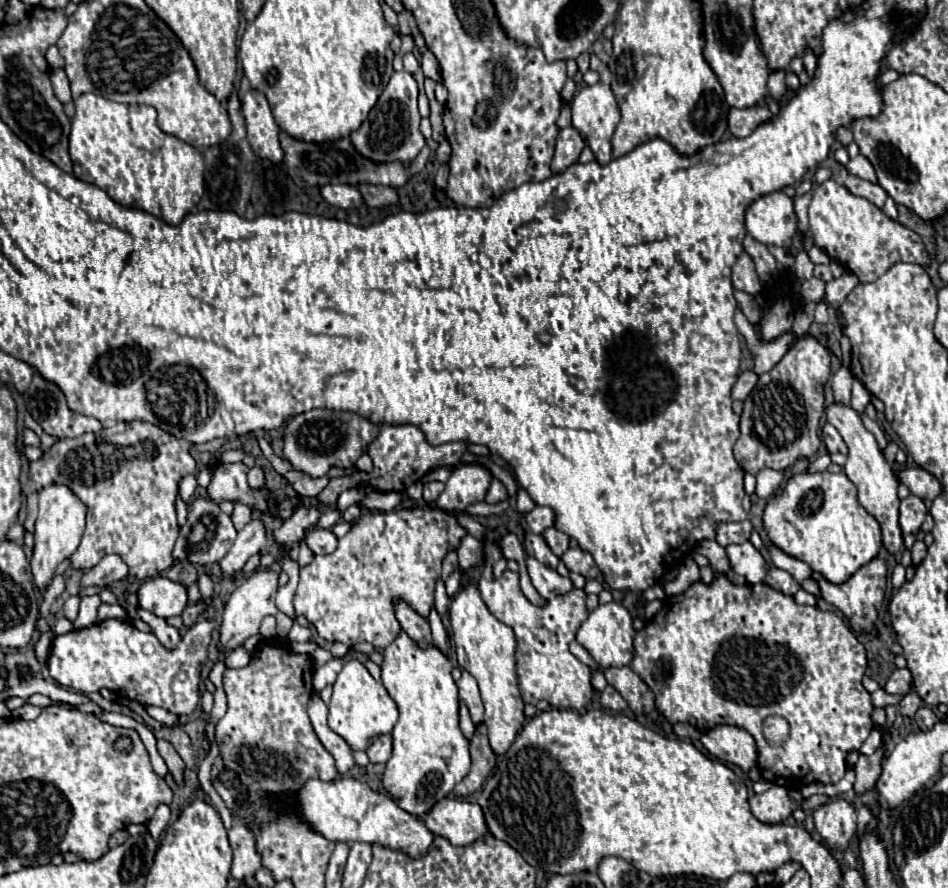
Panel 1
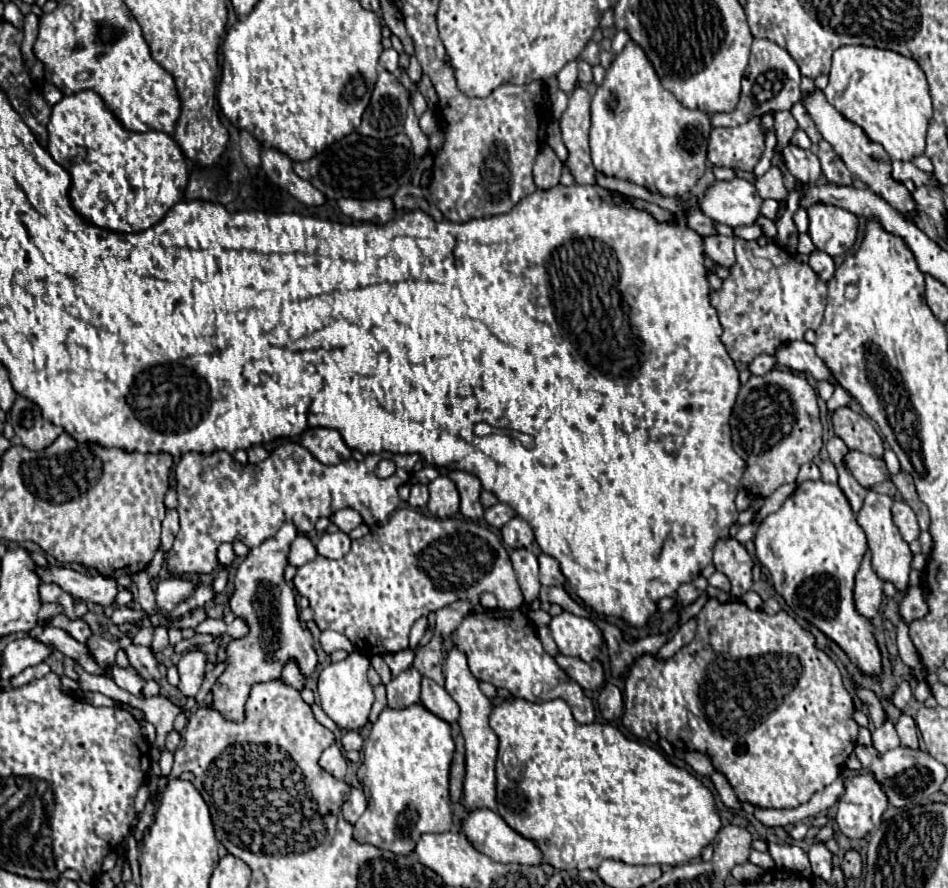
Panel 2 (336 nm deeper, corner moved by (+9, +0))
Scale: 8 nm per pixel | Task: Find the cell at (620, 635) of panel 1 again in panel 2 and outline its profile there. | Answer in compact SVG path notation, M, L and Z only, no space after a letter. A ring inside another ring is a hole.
M563 612L551 620L549 630L559 652L565 656L575 656L583 662L591 662L601 652L603 634L589 618L579 618L571 612Z

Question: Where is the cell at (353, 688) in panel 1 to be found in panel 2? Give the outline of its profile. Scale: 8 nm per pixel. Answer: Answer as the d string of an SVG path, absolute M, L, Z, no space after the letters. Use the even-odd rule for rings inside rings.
M351 652L341 662L331 662L323 668L319 674L319 702L323 706L323 712L343 730L361 730L369 722L369 712L373 706L373 686L367 682L367 668L369 660L359 654Z

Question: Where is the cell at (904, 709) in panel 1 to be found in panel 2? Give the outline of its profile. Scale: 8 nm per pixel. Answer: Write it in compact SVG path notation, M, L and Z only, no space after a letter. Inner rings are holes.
M901 714L901 718L897 720L895 728L897 728L897 734L899 734L903 746L909 746L909 748L917 748L919 746L919 732L917 732L915 720L909 714Z

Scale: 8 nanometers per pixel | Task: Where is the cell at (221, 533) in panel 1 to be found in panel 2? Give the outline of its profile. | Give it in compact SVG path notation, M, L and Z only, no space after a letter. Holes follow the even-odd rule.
M221 544L221 546L217 548L217 558L219 558L219 564L223 564L223 566L231 564L231 562L235 560L233 546L231 546L231 544Z

